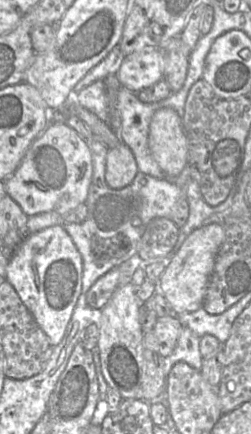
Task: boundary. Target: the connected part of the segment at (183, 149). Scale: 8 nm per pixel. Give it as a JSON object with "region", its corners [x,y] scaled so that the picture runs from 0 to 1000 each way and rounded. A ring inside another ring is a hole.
{"region":[[[681,249],[625,253],[594,288],[594,346],[637,389],[701,408],[745,380],[749,332],[713,263]]]}

